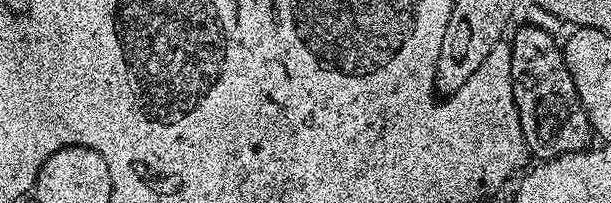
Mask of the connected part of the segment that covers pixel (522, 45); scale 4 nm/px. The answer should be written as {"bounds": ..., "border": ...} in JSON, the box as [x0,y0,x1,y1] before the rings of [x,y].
{"bounds":[510,28,593,161],"border":[[[519,28],[515,32],[515,41],[510,41],[511,51],[511,99],[515,113],[519,116],[519,129],[523,132],[523,143],[526,151],[536,157],[536,161],[552,160],[570,152],[584,151],[592,143],[593,133],[587,114],[583,111],[583,103],[567,75],[563,65],[563,54],[560,45],[555,44],[551,36],[546,36],[539,28]]]}

